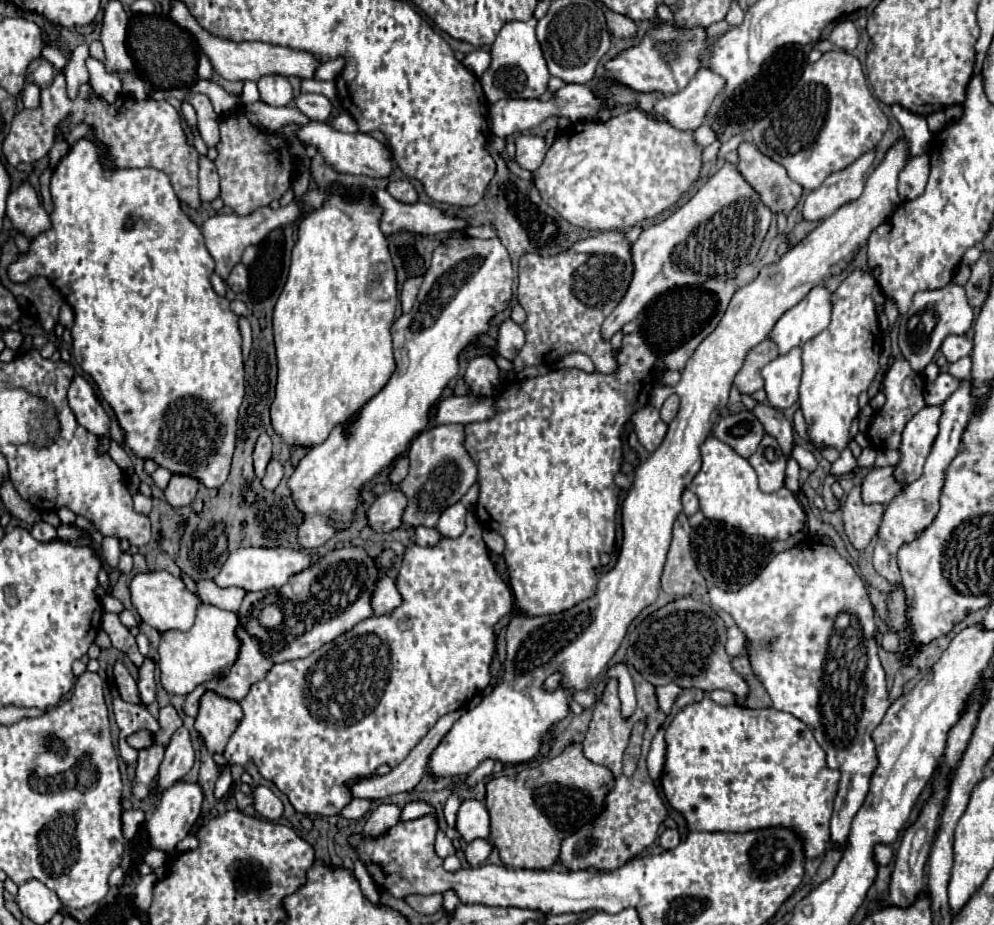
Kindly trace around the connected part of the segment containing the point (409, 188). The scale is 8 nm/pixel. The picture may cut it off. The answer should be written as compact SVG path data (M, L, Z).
M392 180L386 188L398 202L404 202L404 204L414 204L418 200L418 194L414 190L414 186L408 182L408 180Z

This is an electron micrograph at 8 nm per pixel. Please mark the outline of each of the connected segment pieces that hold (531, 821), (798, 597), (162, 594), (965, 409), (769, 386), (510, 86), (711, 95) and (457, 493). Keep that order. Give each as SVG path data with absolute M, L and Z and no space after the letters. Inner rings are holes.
M580 744L568 746L564 754L552 760L544 760L534 768L528 768L516 776L500 776L486 786L486 808L490 812L490 838L500 852L500 860L512 868L550 870L558 862L560 844L564 838L580 830L584 824L594 822L604 808L604 798L614 788L614 774L600 764L590 762Z
M814 542L810 546L804 544L804 548L794 546L786 552L776 554L770 564L750 584L746 584L746 588L740 588L738 592L710 588L706 600L710 600L712 606L730 612L736 624L744 630L750 646L750 664L756 676L766 686L774 708L800 718L812 730L816 742L826 752L828 766L842 774L838 796L834 800L834 814L830 820L832 846L842 850L846 846L850 822L858 808L864 804L872 772L878 766L872 730L882 722L890 706L888 690L884 686L884 668L878 658L878 644L876 640L872 640L876 630L874 610L862 578L832 546ZM840 612L850 612L852 616L856 616L856 620L848 626L848 630L840 630L840 640L836 644L836 640L832 640L832 632Z
M148 572L148 574L138 574L132 584L130 584L130 594L132 594L132 604L138 610L140 618L156 628L158 632L166 630L190 630L196 612L200 606L200 596L190 592L184 582L178 576L172 576L168 572Z
M962 380L960 386L956 388L956 392L942 404L942 416L940 416L940 432L932 444L932 450L926 458L924 464L924 472L922 476L908 484L890 504L886 504L884 508L884 516L882 516L882 524L878 530L878 544L874 548L874 568L880 576L884 576L886 580L900 584L900 572L898 572L898 564L896 564L896 552L902 544L914 540L918 536L918 532L922 532L936 516L938 508L940 508L940 490L944 484L944 472L950 464L950 460L954 460L954 456L960 452L960 438L962 432L970 420L974 412L974 396L972 396L972 384L970 380Z
M792 348L788 354L774 358L762 368L766 398L772 408L786 410L798 402L798 386L802 376L802 350Z
M530 18L528 22L520 22L520 20L512 20L506 22L502 26L502 30L498 32L490 54L492 54L492 62L490 68L480 76L480 84L482 90L486 94L486 100L498 102L504 98L526 98L526 100L538 100L546 88L548 88L548 80L550 80L550 72L546 66L546 60L542 56L540 44L536 40L536 18Z
M700 68L682 92L660 98L654 112L678 130L696 130L704 122L708 108L720 108L717 95L722 86L724 80L718 74Z
M444 424L432 426L412 440L408 450L410 470L400 482L400 490L408 496L408 506L402 518L406 526L436 526L440 514L448 506L456 504L476 482L478 470L464 448L464 436L462 424Z

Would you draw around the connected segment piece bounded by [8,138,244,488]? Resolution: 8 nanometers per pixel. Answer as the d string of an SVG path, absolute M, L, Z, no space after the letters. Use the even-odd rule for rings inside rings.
M82 138L78 144L70 148L70 152L62 158L52 174L52 200L54 212L50 214L52 228L42 232L32 244L28 254L20 254L14 264L10 264L8 274L14 282L26 282L32 276L46 276L50 284L66 298L66 302L74 310L74 326L72 326L72 354L80 368L92 376L102 398L112 406L116 420L124 432L124 446L142 460L154 460L158 466L170 470L172 474L194 476L206 488L220 488L230 472L232 454L236 448L236 428L238 414L244 400L244 358L242 358L242 336L238 330L238 316L230 312L228 300L218 296L212 290L210 276L214 272L214 260L208 254L200 228L182 212L180 202L174 194L174 188L168 176L156 168L136 168L136 170L110 170L102 166L102 152L96 142ZM126 218L134 218L136 224L132 230L124 230Z

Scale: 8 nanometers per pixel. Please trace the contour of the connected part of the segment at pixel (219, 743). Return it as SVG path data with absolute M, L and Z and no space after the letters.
M206 690L200 700L200 710L194 728L204 736L210 754L212 752L222 754L240 720L242 708L238 702Z

